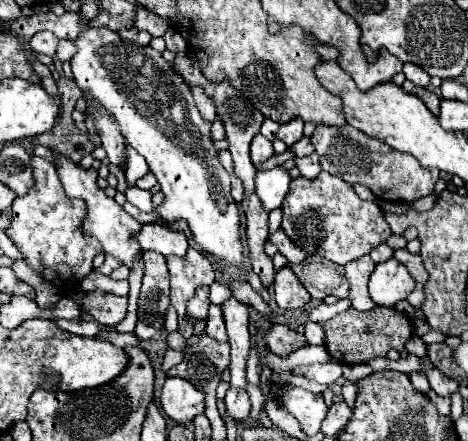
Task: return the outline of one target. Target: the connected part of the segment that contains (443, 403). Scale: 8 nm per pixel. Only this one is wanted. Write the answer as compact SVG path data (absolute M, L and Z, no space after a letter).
M430 390L426 396L428 396L430 402L436 406L436 410L438 410L440 416L450 416L450 398L440 398L440 396L436 396L432 390Z

